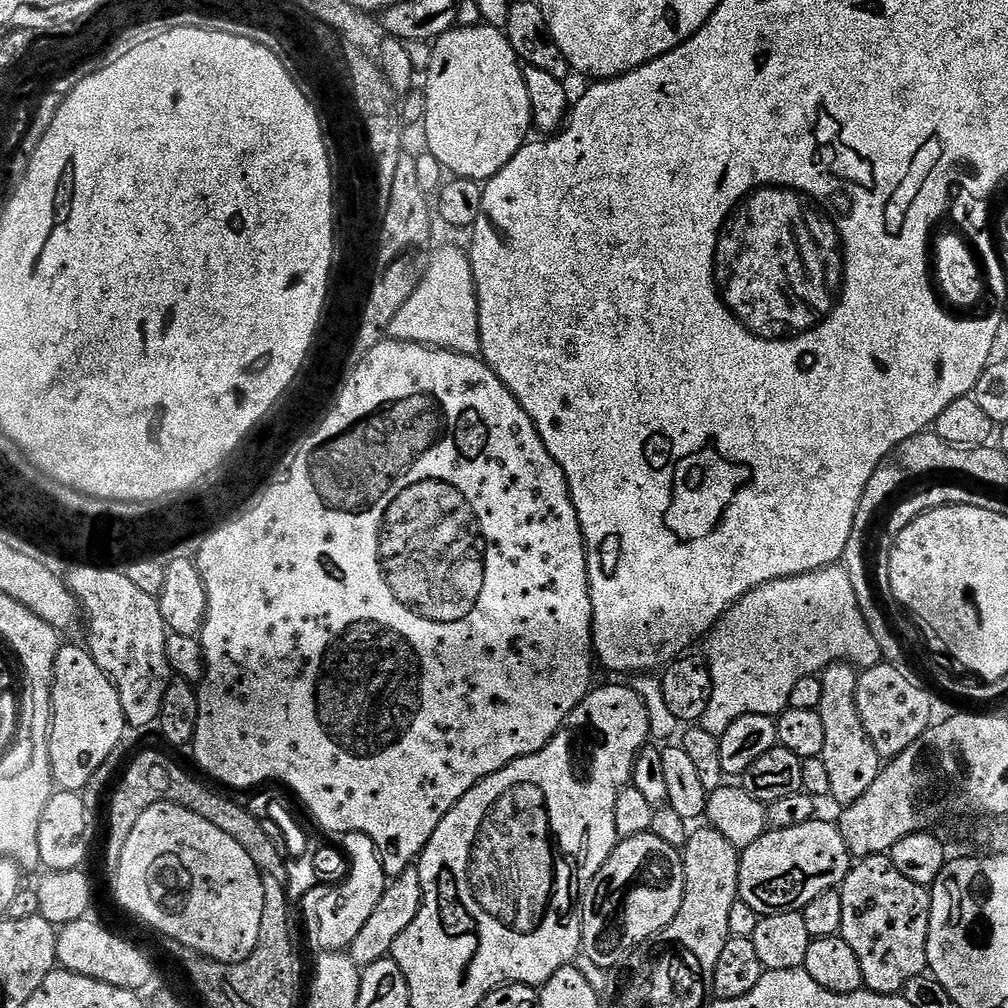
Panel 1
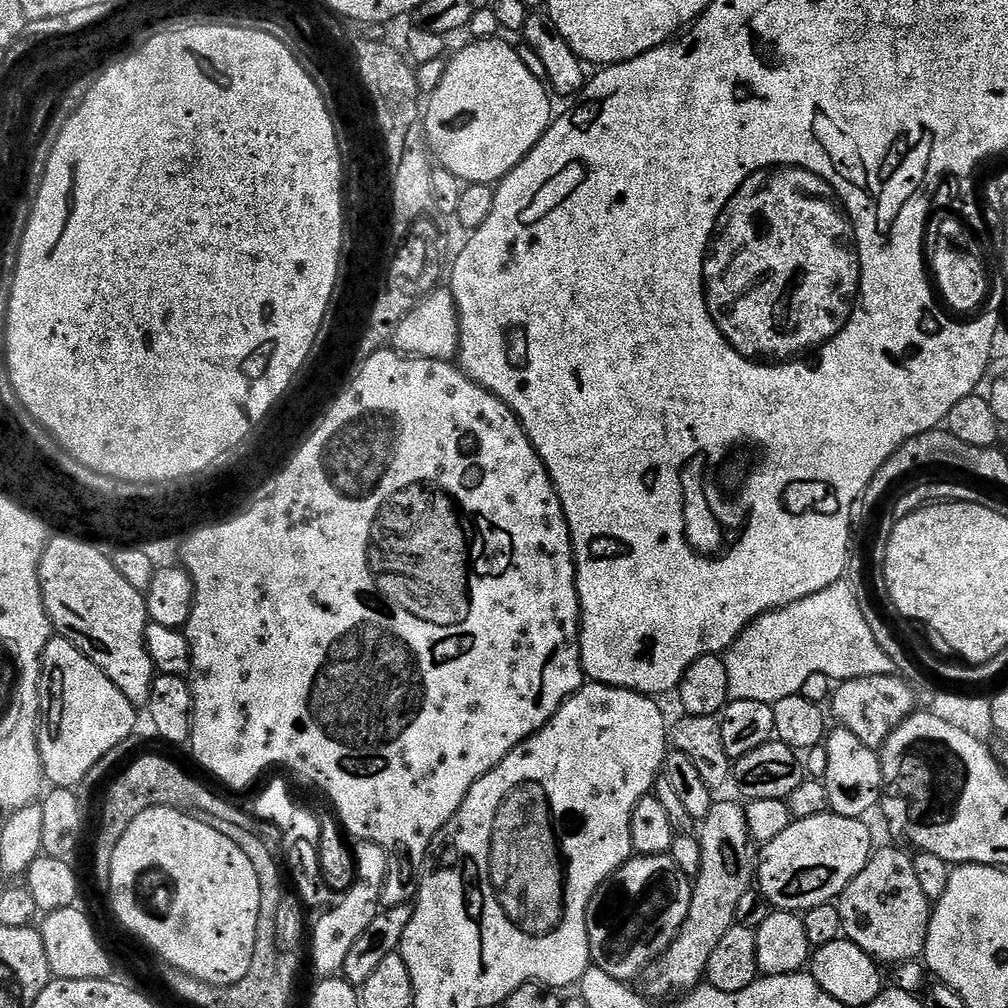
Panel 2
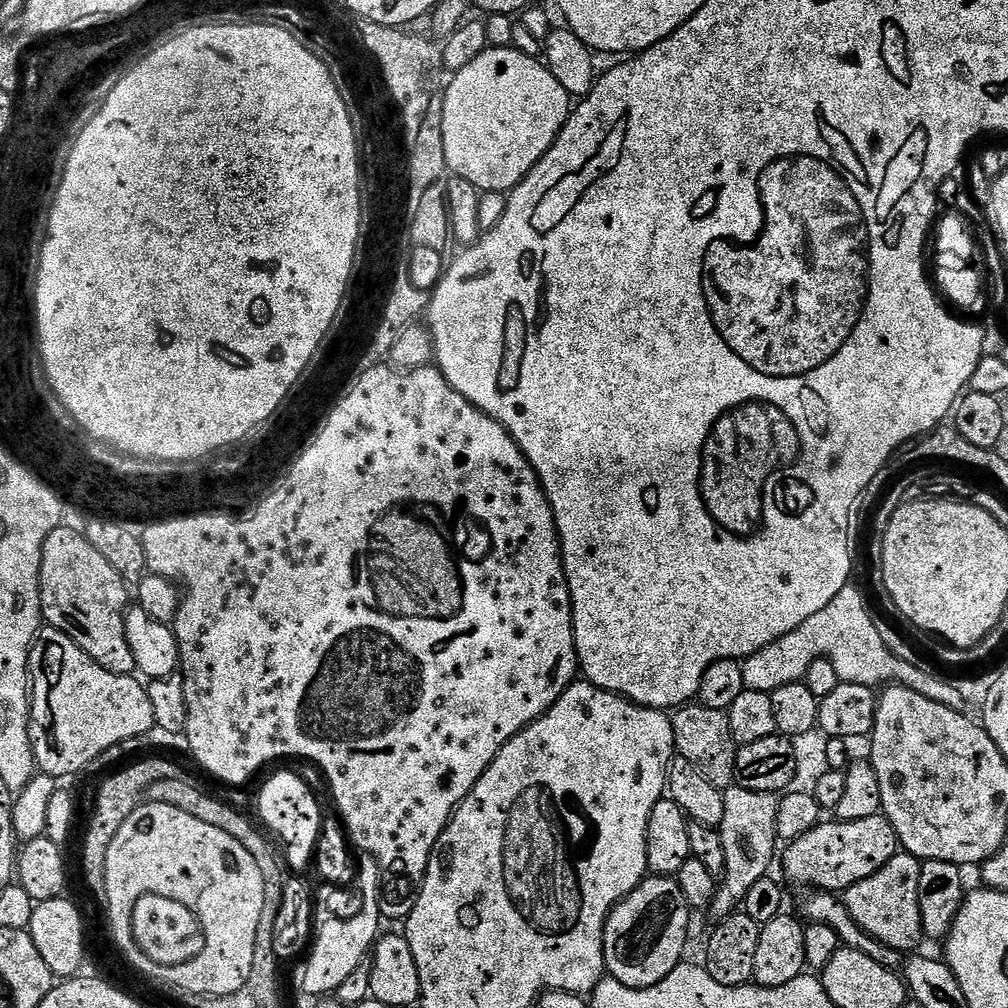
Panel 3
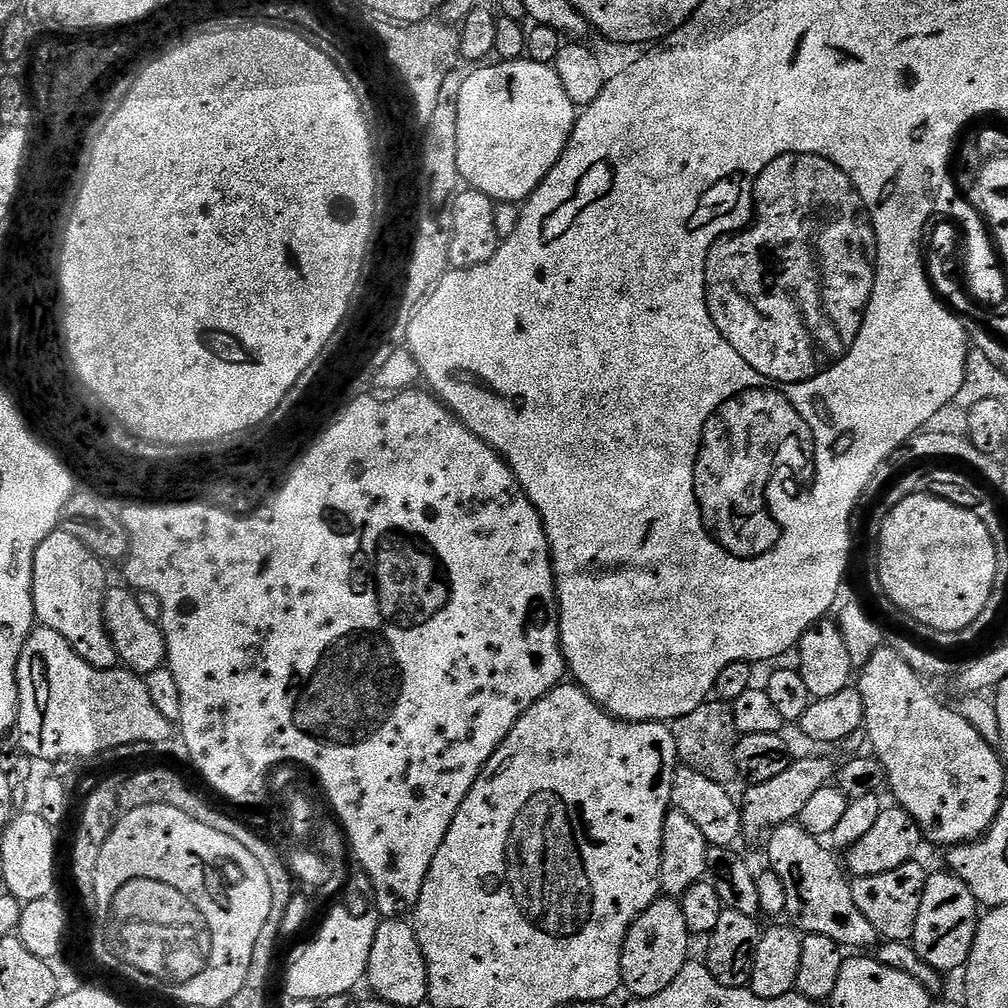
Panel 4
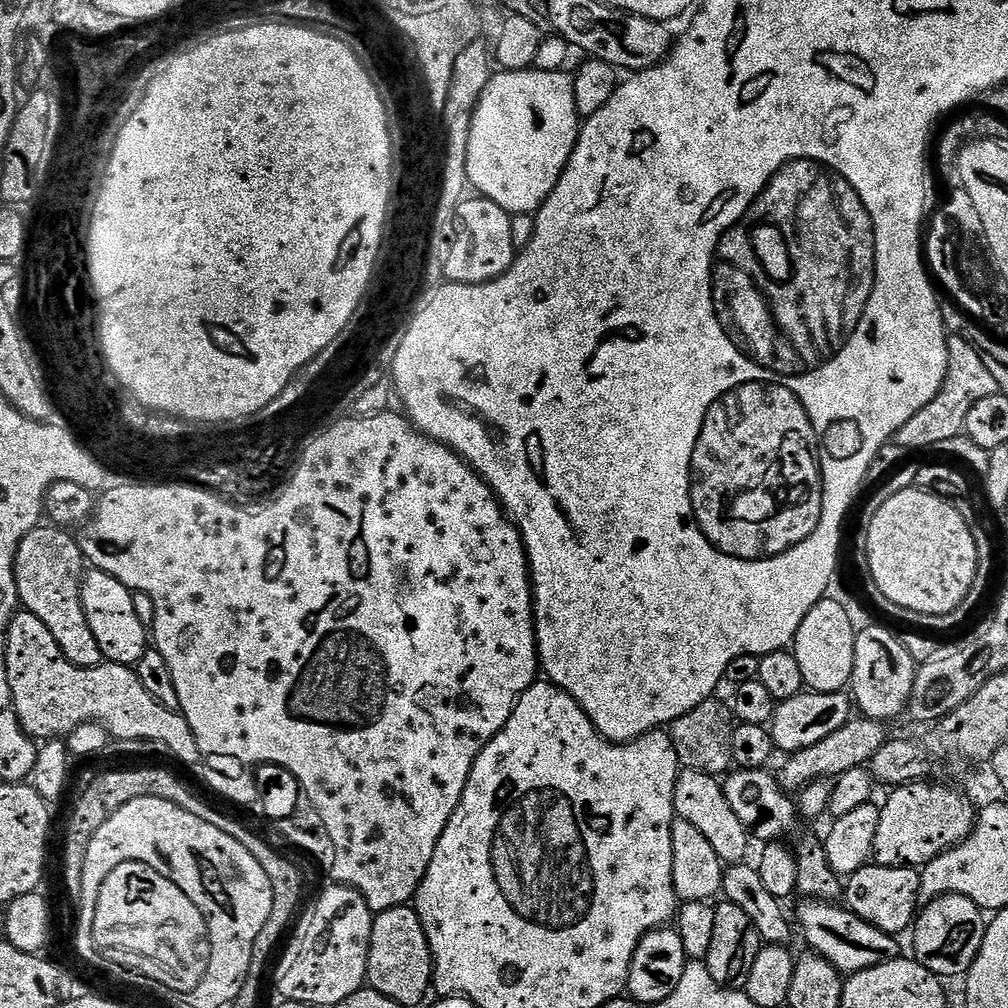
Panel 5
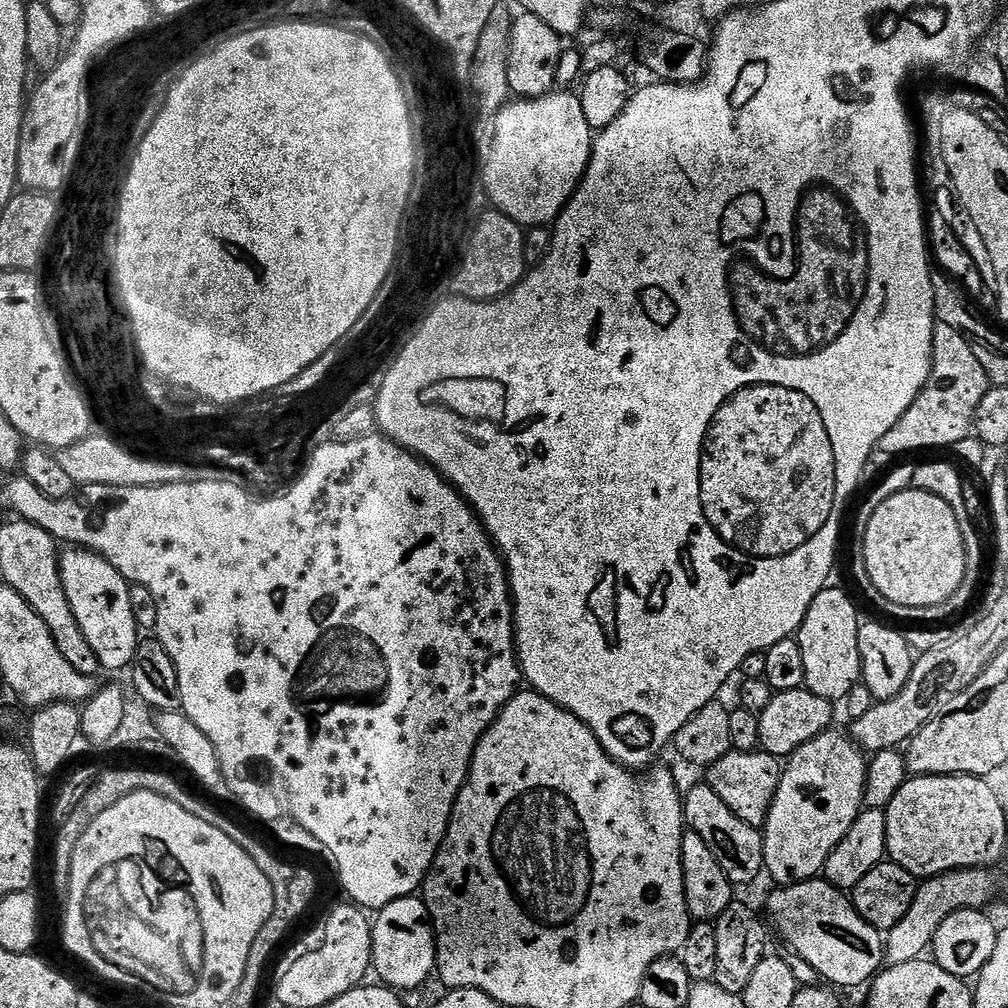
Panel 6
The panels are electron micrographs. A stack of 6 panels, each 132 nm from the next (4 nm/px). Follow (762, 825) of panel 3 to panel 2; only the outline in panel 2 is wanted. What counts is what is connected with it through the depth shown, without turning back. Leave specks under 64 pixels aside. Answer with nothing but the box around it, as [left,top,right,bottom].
[656,799,758,990]

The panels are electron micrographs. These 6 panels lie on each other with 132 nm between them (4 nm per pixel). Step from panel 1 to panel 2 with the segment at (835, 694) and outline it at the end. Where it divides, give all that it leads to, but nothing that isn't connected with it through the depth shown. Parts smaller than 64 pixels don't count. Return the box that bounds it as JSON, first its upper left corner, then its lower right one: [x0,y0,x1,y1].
[822,726,884,820]

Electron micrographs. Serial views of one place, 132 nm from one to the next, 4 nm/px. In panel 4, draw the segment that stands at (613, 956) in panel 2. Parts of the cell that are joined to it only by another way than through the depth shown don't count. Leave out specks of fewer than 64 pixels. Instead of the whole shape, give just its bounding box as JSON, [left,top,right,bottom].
[620,898,690,997]

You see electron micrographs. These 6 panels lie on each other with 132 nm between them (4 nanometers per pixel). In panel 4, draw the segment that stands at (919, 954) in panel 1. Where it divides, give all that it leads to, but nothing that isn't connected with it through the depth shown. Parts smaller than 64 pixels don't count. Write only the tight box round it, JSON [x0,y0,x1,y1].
[852,862,929,941]

